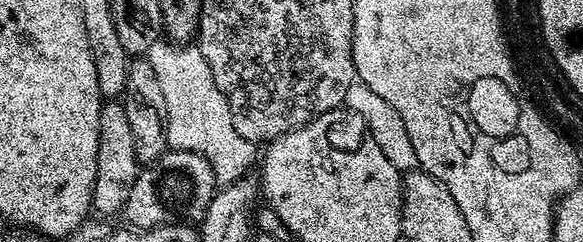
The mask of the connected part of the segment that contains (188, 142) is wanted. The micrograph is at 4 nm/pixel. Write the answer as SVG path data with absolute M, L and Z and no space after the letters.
M159 38L149 47L147 59L163 90L168 147L178 152L194 152L207 158L218 185L230 184L246 175L250 171L249 167L252 164L254 167L258 159L258 145L243 138L243 134L235 130L227 98L215 86L211 66L207 66L200 47L178 46L168 39Z

